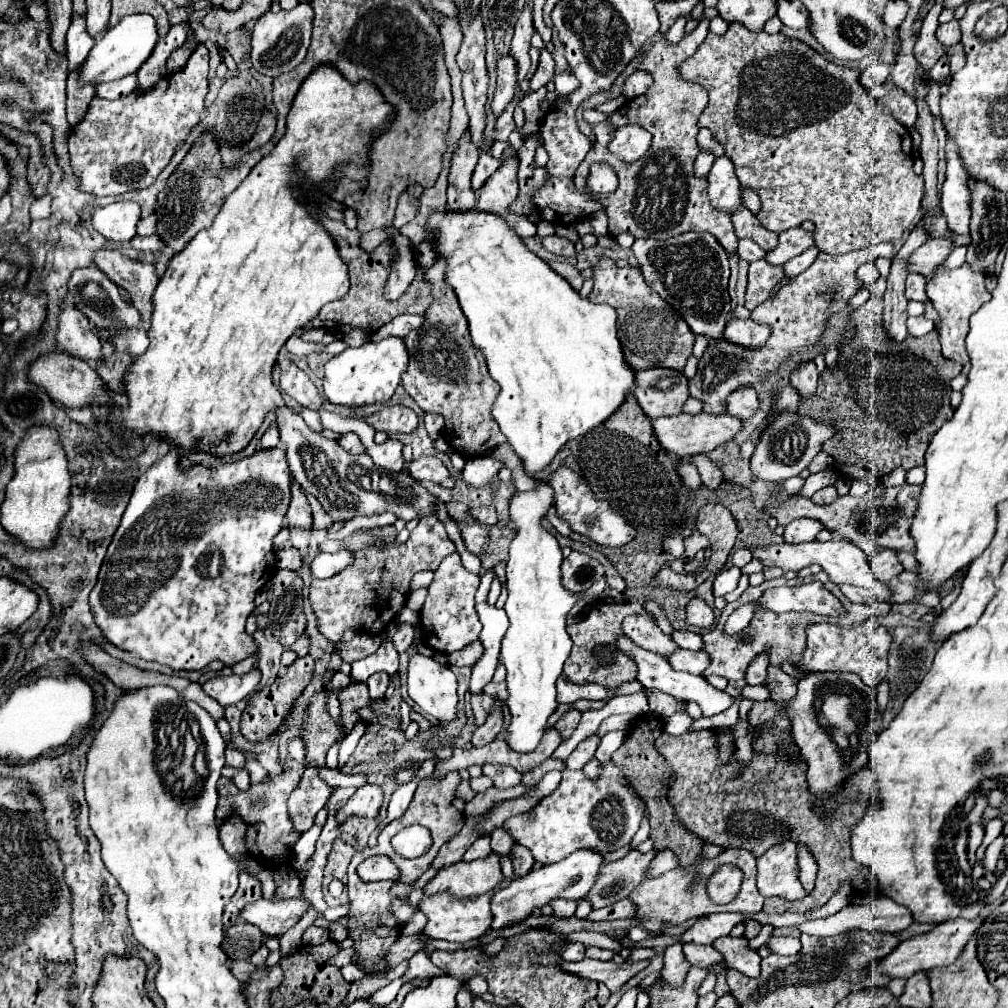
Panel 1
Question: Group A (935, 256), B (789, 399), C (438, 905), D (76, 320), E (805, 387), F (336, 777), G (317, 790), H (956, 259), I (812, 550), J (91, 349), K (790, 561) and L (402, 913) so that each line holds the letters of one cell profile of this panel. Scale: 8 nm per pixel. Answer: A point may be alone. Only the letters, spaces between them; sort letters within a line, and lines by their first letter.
A
B
C
D J
E
F
G
H
I K
L

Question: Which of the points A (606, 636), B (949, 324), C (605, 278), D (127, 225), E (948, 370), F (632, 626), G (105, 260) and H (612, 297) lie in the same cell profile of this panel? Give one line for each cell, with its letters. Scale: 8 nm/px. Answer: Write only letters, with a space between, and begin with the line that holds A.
A
B
C H
D
E
F
G

